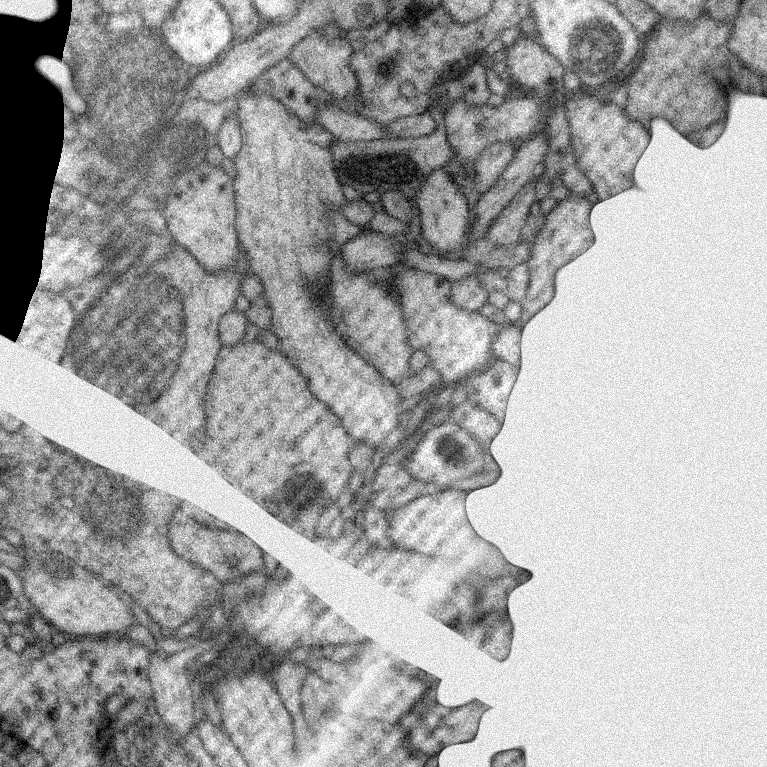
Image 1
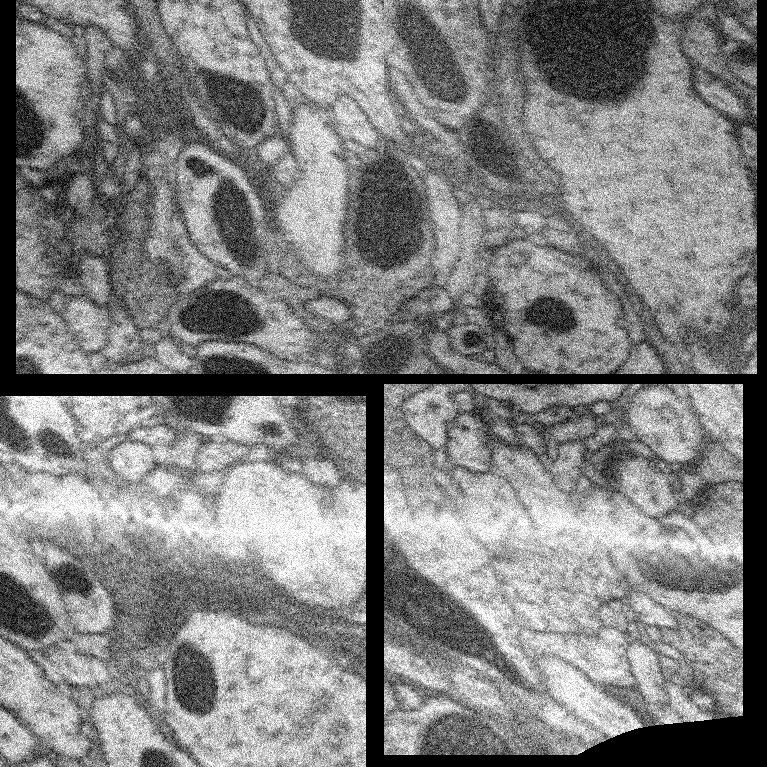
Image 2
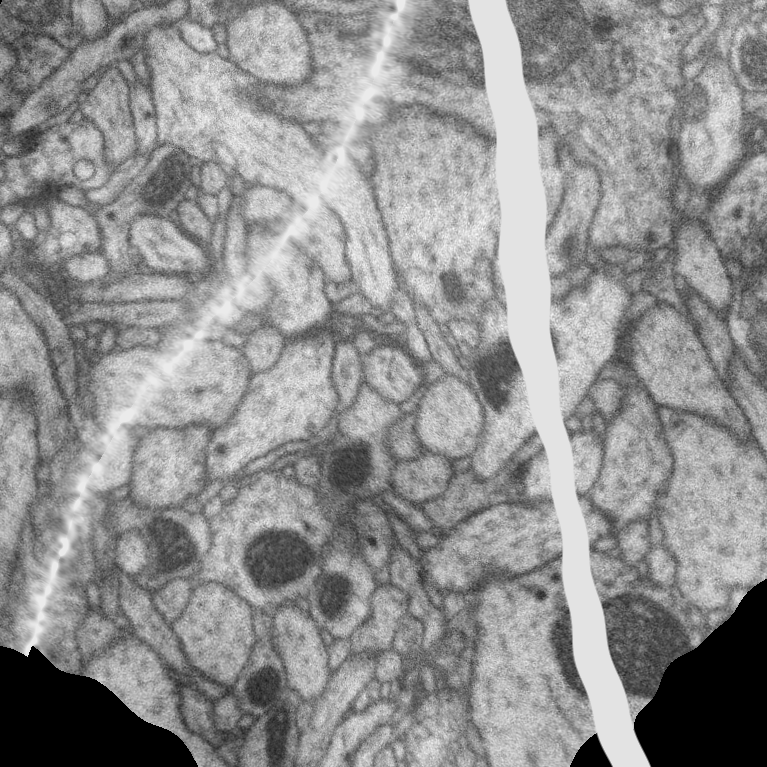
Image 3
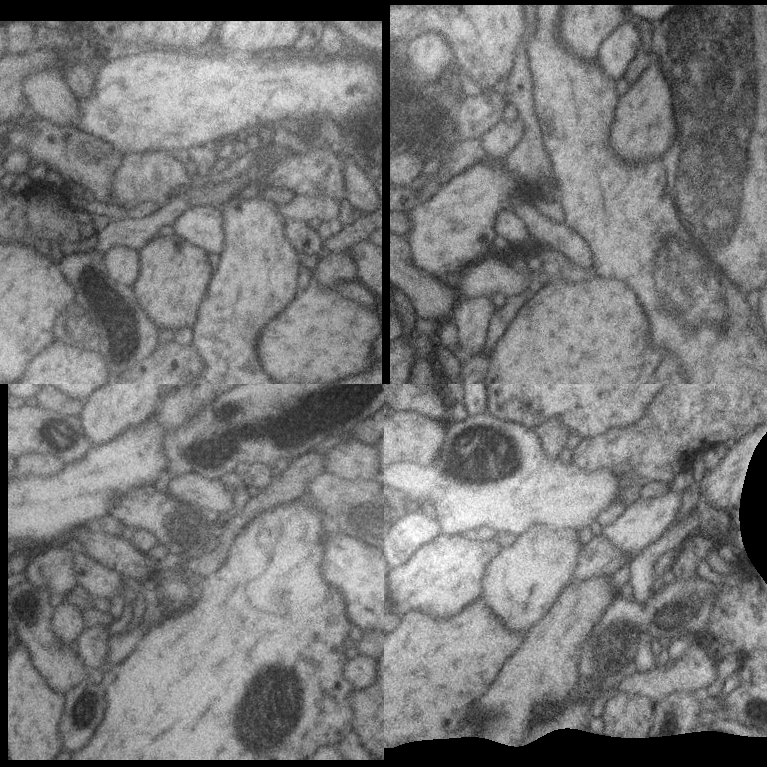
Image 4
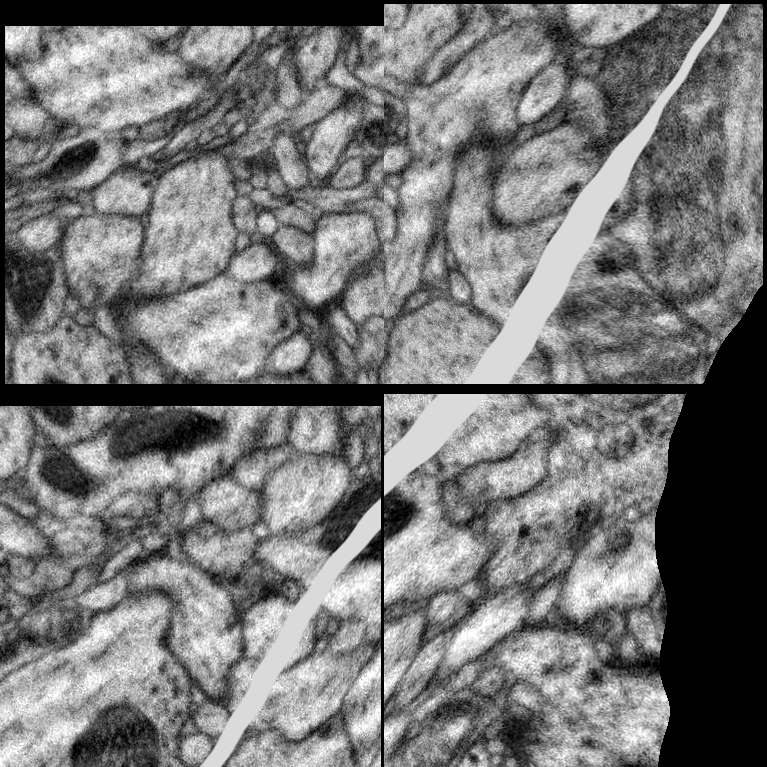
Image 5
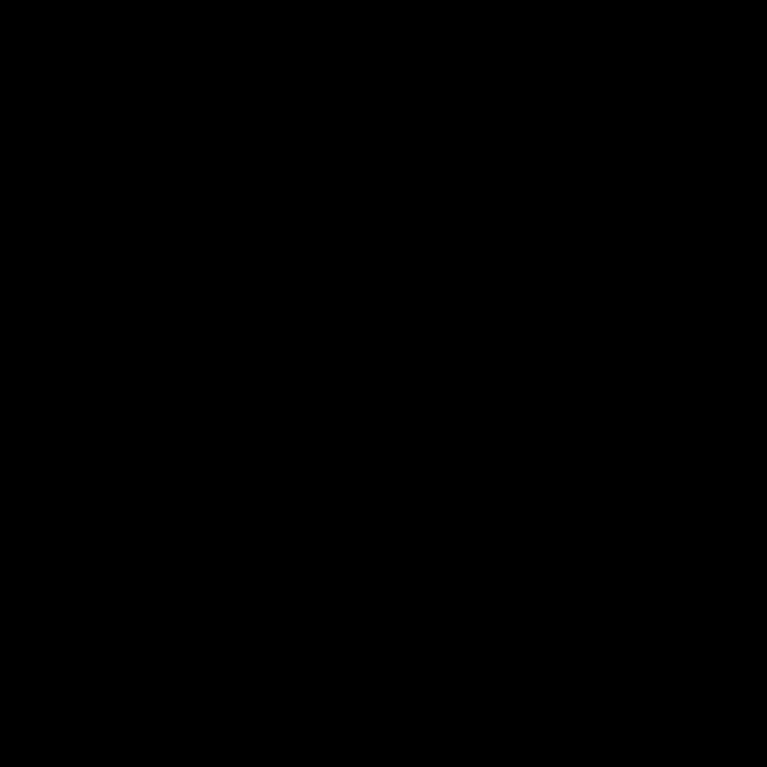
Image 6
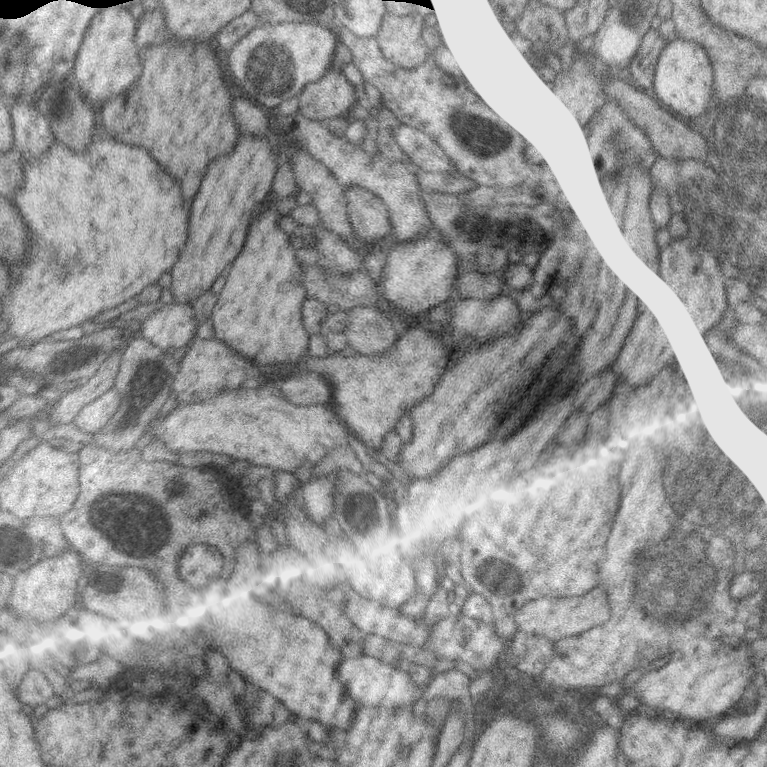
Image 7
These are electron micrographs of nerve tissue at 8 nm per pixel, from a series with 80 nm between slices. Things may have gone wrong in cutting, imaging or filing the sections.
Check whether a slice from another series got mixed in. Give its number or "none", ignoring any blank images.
2

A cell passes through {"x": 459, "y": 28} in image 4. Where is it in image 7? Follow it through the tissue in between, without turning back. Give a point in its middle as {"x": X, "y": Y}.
{"x": 576, "y": 95}

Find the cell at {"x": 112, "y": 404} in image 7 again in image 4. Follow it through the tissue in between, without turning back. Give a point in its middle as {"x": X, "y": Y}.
{"x": 122, "y": 263}

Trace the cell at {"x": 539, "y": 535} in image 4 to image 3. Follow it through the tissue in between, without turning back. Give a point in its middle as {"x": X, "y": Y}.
{"x": 673, "y": 364}

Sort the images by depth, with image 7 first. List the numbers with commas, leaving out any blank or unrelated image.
7, 1, 3, 5, 4

